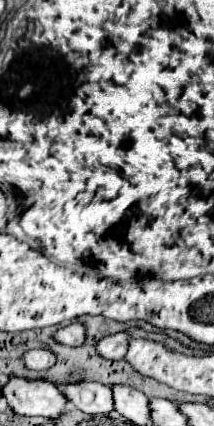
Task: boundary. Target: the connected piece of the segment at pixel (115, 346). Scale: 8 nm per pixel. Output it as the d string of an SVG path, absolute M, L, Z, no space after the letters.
M124 330L124 332L102 338L98 342L98 352L102 352L104 358L108 360L122 360L128 350L128 342L130 342L130 332Z

